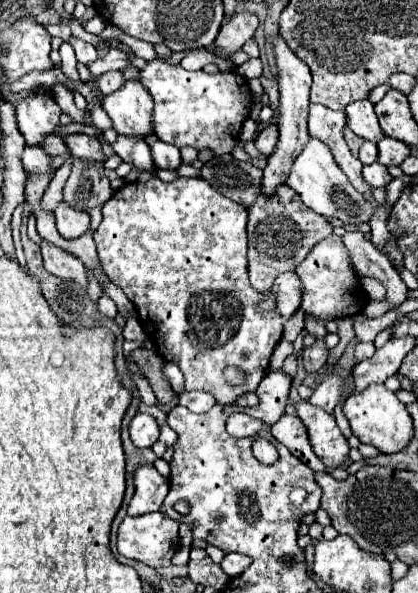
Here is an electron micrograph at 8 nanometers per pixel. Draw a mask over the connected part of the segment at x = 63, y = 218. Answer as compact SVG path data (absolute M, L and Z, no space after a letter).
M61 201L53 213L57 221L57 231L65 239L75 239L89 229L89 213L77 211L65 201Z

